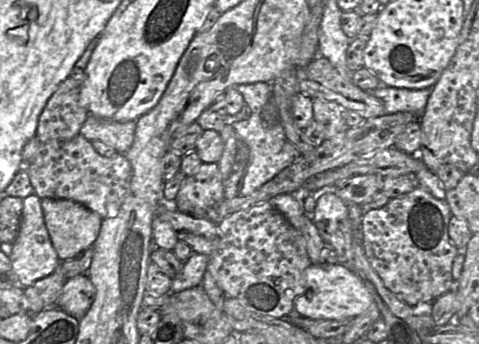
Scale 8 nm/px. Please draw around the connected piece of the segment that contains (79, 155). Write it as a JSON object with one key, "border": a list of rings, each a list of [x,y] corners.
{"border":[[[80,134],[63,141],[41,143],[25,167],[40,198],[69,199],[78,202],[102,219],[116,213],[129,193],[132,168],[125,154],[112,157],[100,155],[91,142]]]}

